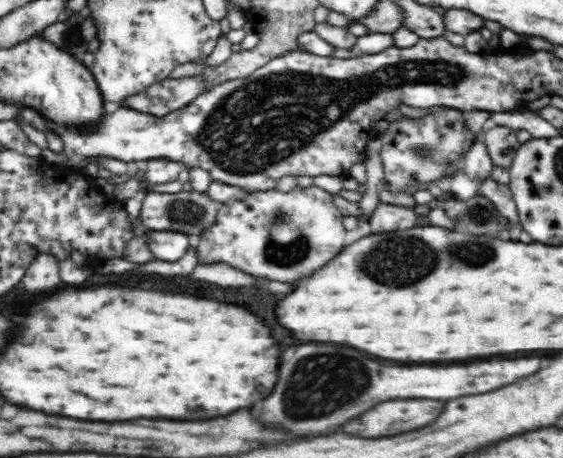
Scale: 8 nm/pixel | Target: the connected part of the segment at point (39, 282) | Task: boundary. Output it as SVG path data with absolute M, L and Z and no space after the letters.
M39 253L29 263L21 279L28 293L40 295L40 291L52 291L60 285L59 261L50 253Z

